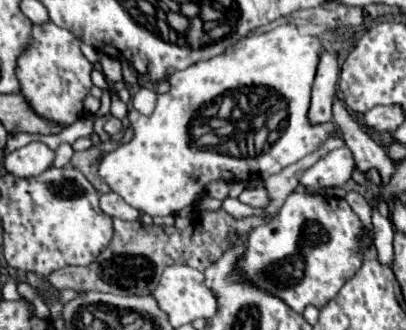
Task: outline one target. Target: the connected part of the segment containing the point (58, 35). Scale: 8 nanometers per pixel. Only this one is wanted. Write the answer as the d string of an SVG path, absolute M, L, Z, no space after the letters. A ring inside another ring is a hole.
M52 21L32 27L32 43L22 51L16 65L20 95L36 115L60 127L72 125L84 111L84 97L90 93L92 63L82 55L80 41Z

